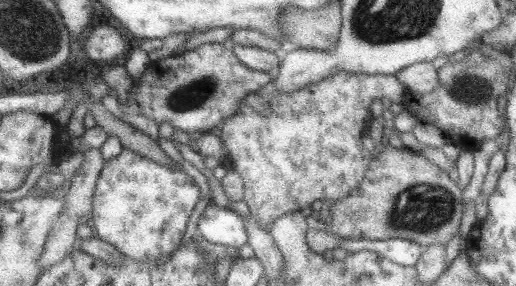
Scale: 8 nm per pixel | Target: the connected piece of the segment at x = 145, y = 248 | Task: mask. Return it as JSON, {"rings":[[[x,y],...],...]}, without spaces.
{"rings":[[[123,148],[119,156],[106,162],[94,194],[93,213],[90,225],[95,236],[116,246],[123,254],[155,263],[155,260],[171,258],[181,247],[183,236],[187,232],[189,218],[195,206],[201,201],[201,188],[195,184],[189,174],[175,171],[166,165],[158,164],[151,157],[147,158],[130,149]]]}

